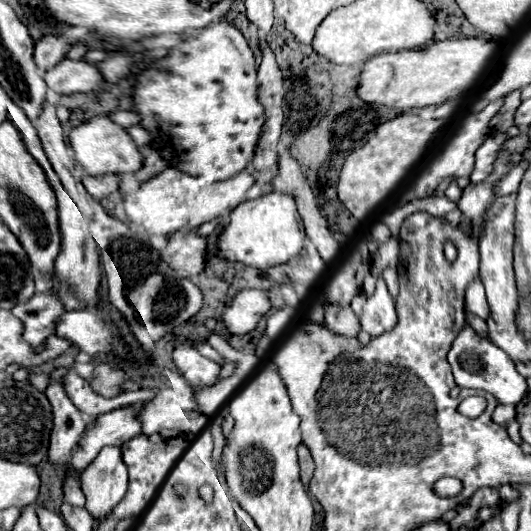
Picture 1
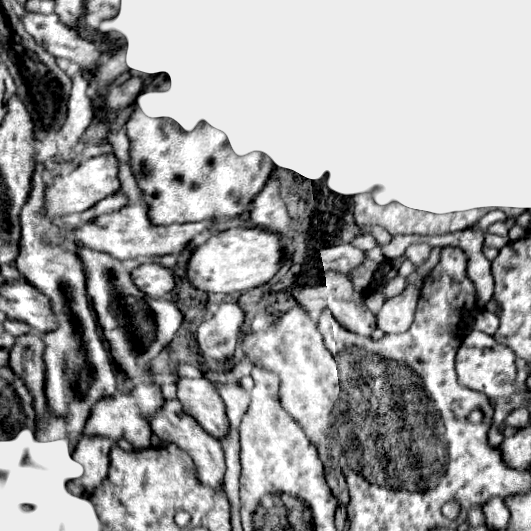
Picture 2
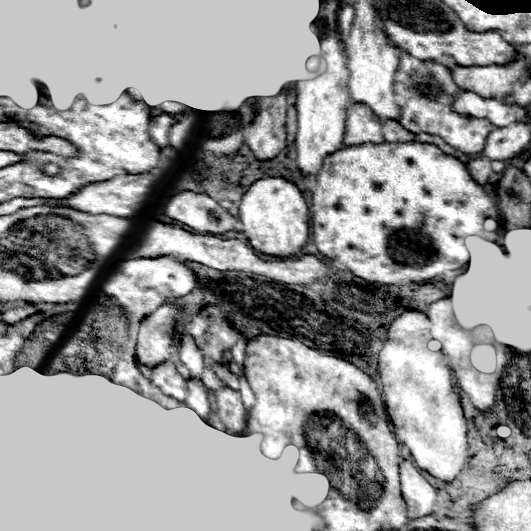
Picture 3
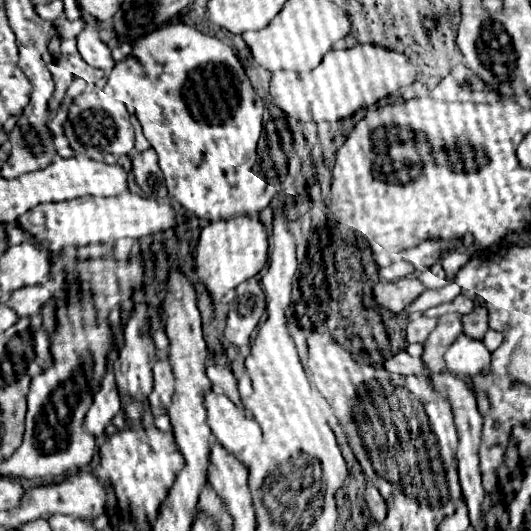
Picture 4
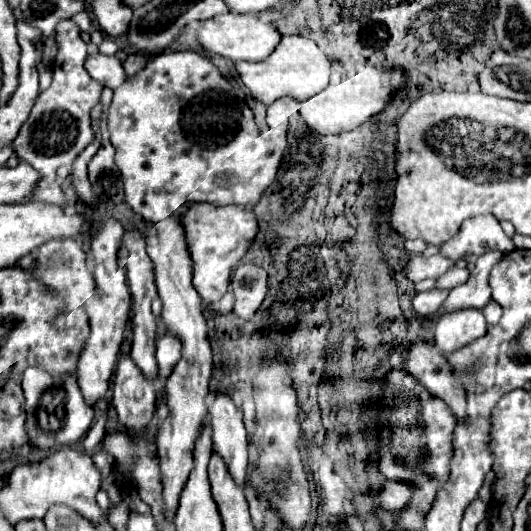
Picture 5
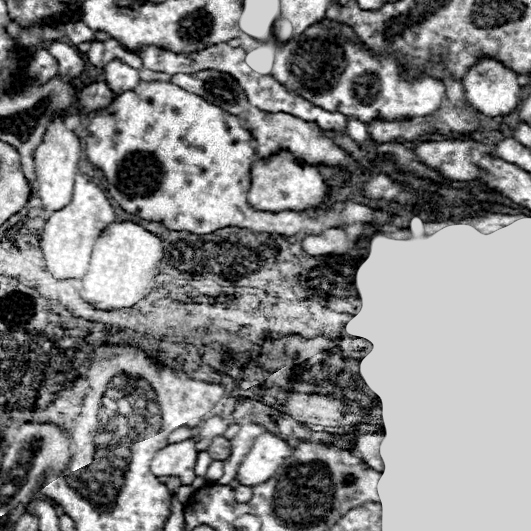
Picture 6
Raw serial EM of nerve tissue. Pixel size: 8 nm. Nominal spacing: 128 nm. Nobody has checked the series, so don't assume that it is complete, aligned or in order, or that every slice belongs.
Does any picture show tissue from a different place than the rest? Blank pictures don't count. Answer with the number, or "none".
none

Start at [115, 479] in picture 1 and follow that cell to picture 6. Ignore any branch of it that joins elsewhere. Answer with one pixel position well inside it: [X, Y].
[328, 67]

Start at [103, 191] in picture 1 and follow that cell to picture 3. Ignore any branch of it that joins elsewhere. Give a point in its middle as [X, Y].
[361, 127]

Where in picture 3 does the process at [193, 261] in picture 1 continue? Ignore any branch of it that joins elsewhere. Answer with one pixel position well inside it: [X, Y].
[266, 134]

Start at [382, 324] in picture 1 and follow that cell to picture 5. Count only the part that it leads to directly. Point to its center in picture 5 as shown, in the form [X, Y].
[428, 303]

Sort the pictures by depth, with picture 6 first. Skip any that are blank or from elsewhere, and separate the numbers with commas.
6, 5, 4, 3, 2, 1

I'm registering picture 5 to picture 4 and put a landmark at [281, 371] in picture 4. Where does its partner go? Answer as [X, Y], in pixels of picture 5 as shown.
[281, 348]

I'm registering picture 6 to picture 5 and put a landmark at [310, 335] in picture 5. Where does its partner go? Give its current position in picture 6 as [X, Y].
[349, 309]

